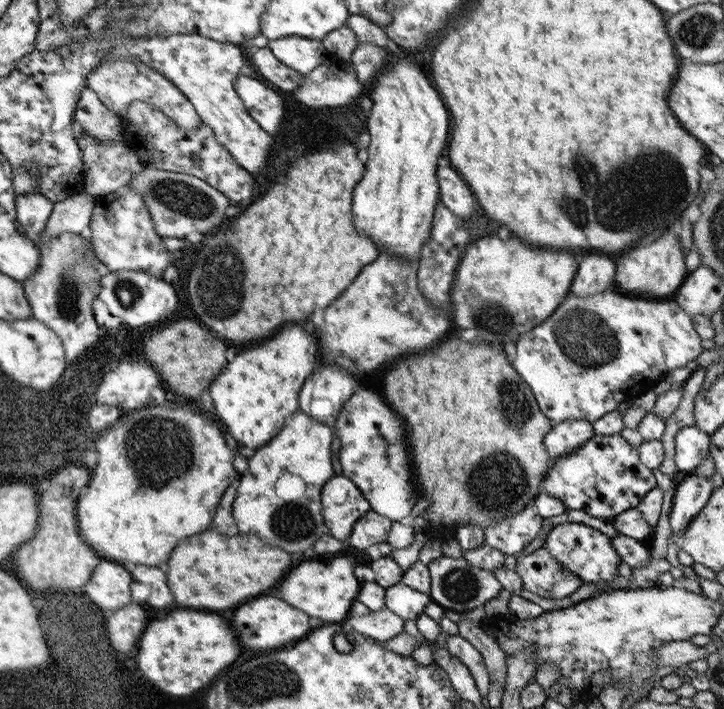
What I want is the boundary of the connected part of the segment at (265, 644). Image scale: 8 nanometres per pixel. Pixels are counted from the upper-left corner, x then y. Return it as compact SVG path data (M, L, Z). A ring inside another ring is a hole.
M259 596L239 606L233 614L231 626L243 650L255 650L255 652L280 649L284 644L297 642L309 633L307 614L287 604L283 599L273 598L273 596Z

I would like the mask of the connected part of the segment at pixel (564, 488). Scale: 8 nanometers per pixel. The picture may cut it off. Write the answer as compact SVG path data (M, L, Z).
M617 433L612 435L594 434L587 439L587 442L574 448L570 453L555 457L544 472L539 490L560 500L567 510L581 510L593 518L611 520L624 510L636 508L637 503L654 486L655 478L651 474L651 470L639 462L636 448L629 445Z

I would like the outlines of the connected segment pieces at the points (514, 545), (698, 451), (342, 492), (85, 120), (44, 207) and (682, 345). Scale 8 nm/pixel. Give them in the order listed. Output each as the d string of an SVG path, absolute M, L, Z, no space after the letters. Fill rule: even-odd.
M531 502L509 518L483 529L485 545L499 550L503 555L514 555L535 538L542 526L541 516Z
M695 425L679 427L673 438L674 464L678 475L694 472L695 467L707 456L708 436Z
M333 475L320 490L321 517L328 534L342 542L353 524L370 510L360 490L343 475Z
M85 87L76 102L74 112L75 138L81 131L96 139L119 141L122 143L123 130L126 129L124 121L115 113L107 111L97 95Z
M17 193L14 205L20 232L25 238L37 242L52 211L52 203L36 193Z
M614 287L580 297L569 291L541 324L523 332L515 342L513 370L525 381L538 409L552 424L583 419L592 423L619 402L629 402L665 378L675 368L699 356L701 338L693 330L690 316L673 300L632 297Z

